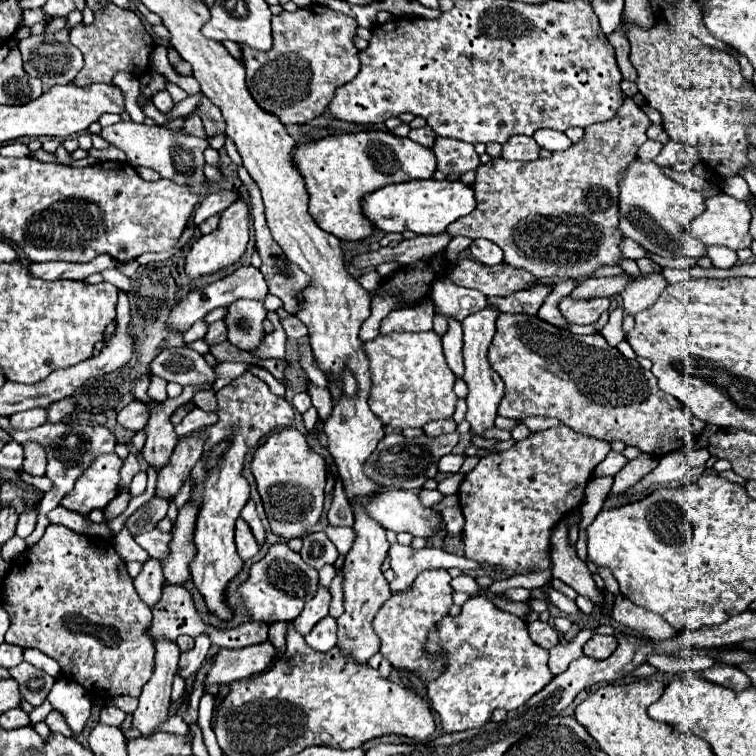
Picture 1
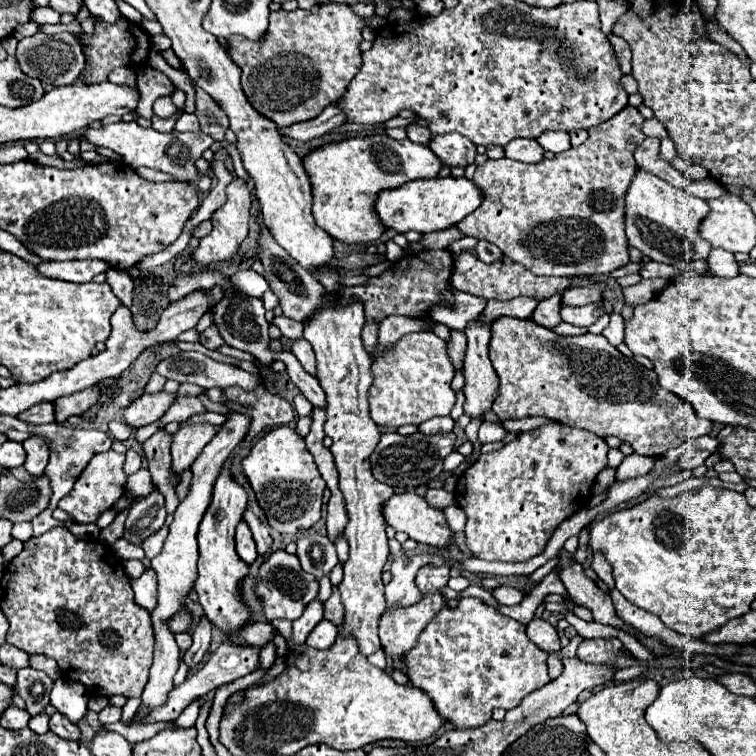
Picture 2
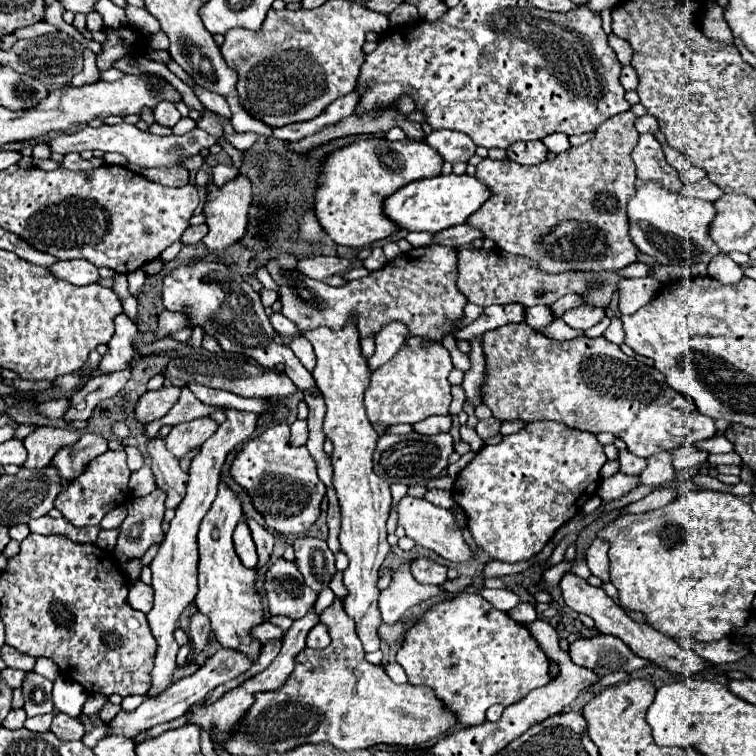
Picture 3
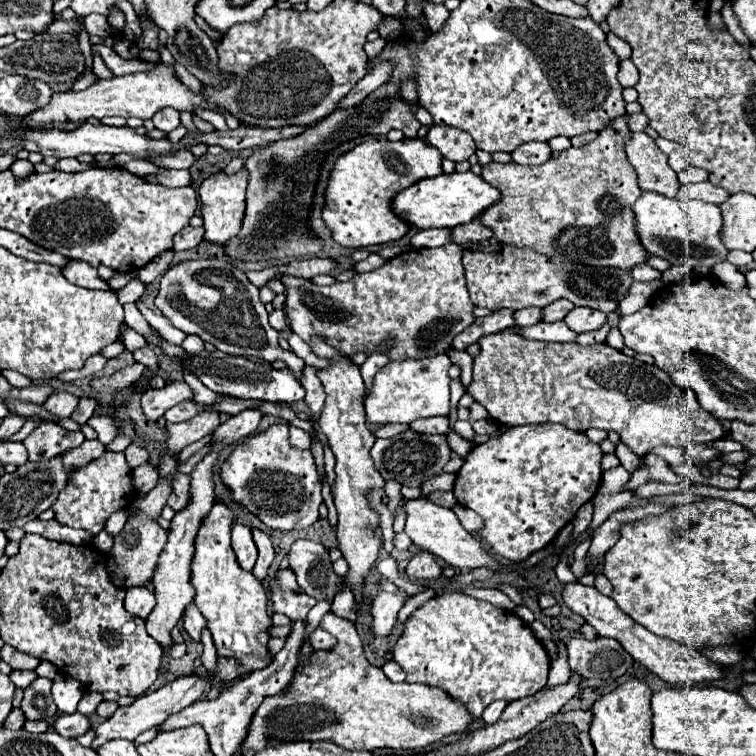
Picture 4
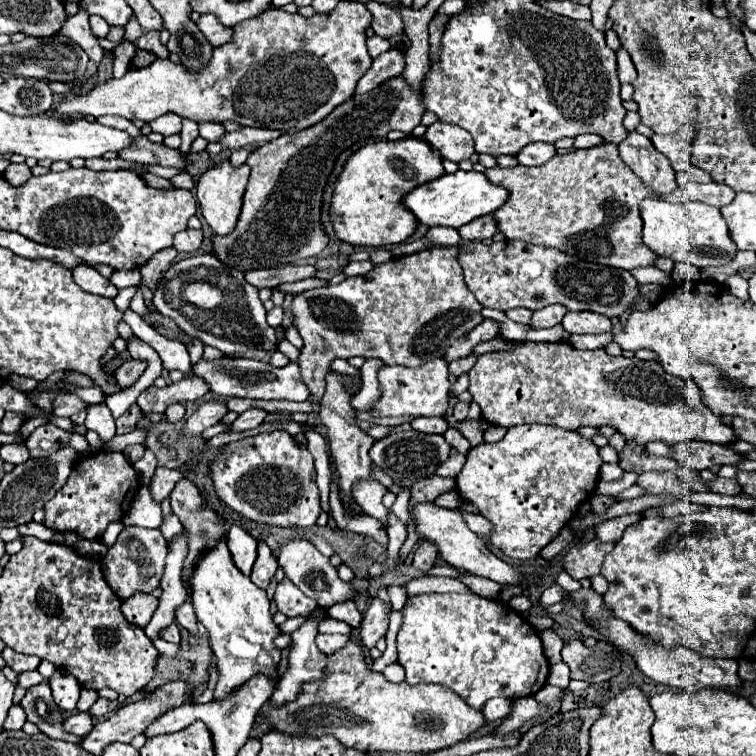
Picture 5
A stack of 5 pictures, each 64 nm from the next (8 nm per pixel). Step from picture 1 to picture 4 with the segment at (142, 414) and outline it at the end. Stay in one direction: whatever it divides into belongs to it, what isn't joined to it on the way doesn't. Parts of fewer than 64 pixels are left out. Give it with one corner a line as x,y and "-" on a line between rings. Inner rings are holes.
170,382
160,390
148,388
142,394
142,410
148,420
158,420
164,416
164,412
182,400
192,398
192,390
186,382

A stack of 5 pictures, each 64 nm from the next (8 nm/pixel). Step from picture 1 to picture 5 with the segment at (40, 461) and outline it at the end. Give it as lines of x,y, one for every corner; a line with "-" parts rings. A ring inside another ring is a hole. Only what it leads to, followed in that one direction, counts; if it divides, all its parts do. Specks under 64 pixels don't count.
42,424
38,426
30,436
28,440
24,442
30,456
32,458
44,458
52,452
56,452
56,448
68,444
72,446
76,452
84,452
88,448
88,442
82,434
76,434
76,432
66,432
54,424

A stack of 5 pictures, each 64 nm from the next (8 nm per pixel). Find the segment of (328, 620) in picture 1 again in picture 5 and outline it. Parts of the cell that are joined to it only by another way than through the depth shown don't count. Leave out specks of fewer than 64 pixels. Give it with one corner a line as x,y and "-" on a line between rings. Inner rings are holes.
318,634
316,636
316,646
320,648
320,652
324,652
324,654
332,654
332,652
336,652
338,648
342,648
344,644
346,644
346,636
342,636
342,634

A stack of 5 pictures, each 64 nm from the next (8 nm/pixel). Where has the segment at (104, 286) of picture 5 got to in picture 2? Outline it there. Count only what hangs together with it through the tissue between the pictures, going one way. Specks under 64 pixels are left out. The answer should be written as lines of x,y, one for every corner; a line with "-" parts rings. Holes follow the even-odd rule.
90,260
90,262
40,262
38,272
48,278
60,278
70,282
88,282
96,274
106,272
108,264
104,260

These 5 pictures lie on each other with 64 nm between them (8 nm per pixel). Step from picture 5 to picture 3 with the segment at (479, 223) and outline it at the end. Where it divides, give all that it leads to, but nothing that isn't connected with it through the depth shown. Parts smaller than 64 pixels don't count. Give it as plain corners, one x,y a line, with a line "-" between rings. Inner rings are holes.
462,224
462,226
456,226
456,228
448,228
444,232
436,232
434,244
452,246
452,248
466,248
466,246
470,246
470,242
474,238
482,238
482,234
478,230

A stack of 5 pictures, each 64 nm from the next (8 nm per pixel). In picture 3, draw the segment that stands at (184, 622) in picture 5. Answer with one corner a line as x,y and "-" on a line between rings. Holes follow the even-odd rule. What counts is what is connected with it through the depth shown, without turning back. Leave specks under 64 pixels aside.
196,612
190,622
190,640
194,644
194,658
190,660
192,664
196,662
196,656
206,648
208,636
210,636
210,620
204,614

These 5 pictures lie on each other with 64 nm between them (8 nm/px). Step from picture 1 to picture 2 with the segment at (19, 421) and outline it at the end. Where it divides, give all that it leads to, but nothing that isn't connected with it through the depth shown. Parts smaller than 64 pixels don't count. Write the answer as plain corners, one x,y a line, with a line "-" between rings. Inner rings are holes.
36,404
36,406
28,408
26,412
22,412
18,416
18,420
26,422
26,424
48,424
48,422
54,422
54,406
52,404

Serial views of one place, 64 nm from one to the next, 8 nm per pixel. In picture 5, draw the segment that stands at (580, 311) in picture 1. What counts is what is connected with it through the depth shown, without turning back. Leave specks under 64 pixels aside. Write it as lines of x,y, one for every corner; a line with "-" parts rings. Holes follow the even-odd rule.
568,312
562,320
562,326
570,334
596,334
612,328
610,318
600,316
596,312

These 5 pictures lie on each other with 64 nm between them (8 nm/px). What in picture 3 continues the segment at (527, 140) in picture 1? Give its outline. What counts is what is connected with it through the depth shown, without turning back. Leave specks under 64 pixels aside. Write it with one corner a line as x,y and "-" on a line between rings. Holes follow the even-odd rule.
516,142
506,152
508,158
518,164
540,164
546,160
548,148
542,142

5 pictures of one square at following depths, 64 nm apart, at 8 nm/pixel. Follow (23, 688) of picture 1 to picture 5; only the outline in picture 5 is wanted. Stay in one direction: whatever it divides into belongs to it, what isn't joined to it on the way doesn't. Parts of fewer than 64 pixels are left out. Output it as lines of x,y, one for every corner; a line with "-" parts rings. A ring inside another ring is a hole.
46,680
26,690
26,696
22,698
20,706
24,708
28,720
34,722
34,724
38,724
38,728
46,736
52,736
56,740
70,740
72,738
72,734
66,734
62,730
64,716
56,708

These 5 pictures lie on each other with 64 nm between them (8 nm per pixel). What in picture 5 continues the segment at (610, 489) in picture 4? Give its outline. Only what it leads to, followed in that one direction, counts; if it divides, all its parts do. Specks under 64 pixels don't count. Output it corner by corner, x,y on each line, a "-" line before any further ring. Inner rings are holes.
604,464
602,470
600,470
600,478
604,482
614,482
614,480
618,480
622,476
624,476
624,470
618,464

